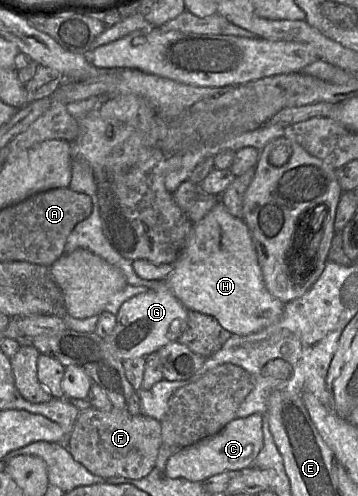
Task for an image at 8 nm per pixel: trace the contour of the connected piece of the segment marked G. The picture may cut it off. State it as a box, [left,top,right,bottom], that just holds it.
[104,285,189,362]

